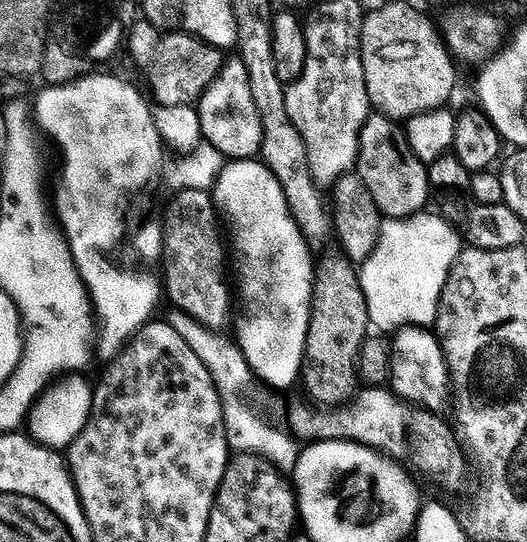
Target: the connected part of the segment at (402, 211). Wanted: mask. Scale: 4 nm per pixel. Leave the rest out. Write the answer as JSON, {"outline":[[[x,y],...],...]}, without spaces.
{"outline":[[[380,113],[370,114],[359,137],[355,174],[386,220],[410,219],[412,215],[420,215],[426,210],[425,202],[431,194],[429,172],[424,162],[416,157],[408,159],[397,148],[392,126],[394,124],[386,116]]]}

